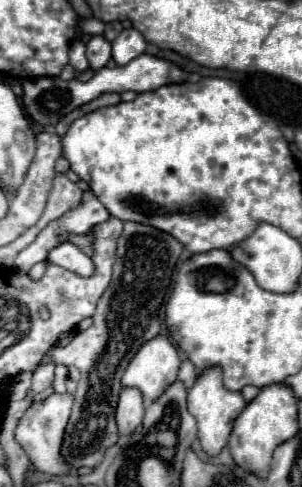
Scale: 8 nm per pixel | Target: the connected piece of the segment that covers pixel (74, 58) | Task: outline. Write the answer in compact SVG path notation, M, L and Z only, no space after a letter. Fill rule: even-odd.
M73 41L71 49L69 49L69 63L75 71L89 69L89 63L87 63L87 57L85 57L85 43Z

